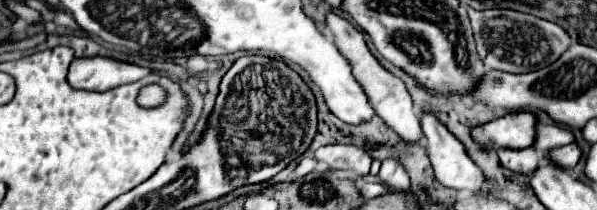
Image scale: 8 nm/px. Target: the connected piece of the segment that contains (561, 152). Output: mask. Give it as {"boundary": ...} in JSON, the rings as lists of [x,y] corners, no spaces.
{"boundary":[[[571,143],[571,145],[565,145],[565,147],[557,147],[557,149],[549,151],[547,157],[553,159],[553,163],[557,163],[559,167],[565,167],[567,171],[571,171],[581,159],[581,147],[577,143]]]}

